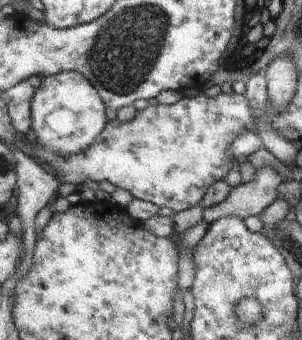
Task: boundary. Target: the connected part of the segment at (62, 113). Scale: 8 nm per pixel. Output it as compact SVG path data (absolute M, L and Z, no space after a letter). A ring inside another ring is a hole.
M69 71L46 76L32 100L33 127L30 136L35 143L63 156L86 151L109 124L106 106L95 85L83 73Z

